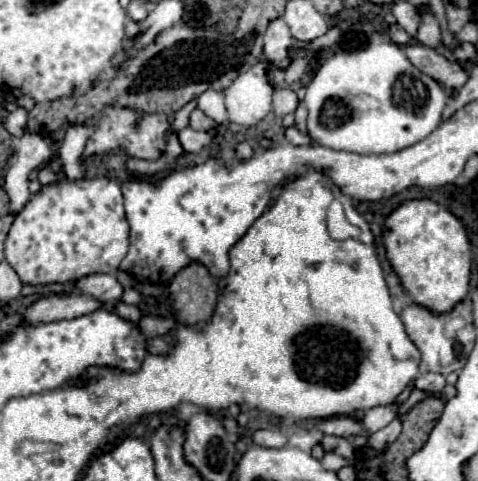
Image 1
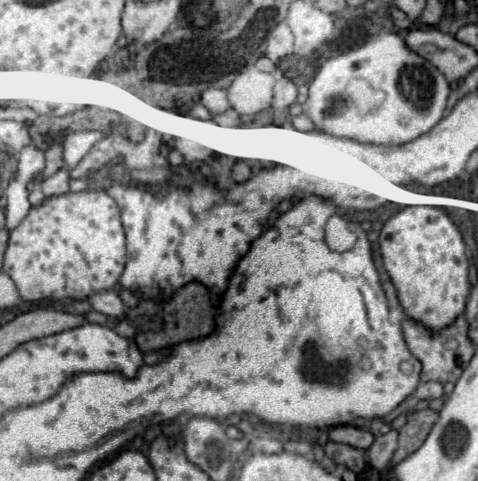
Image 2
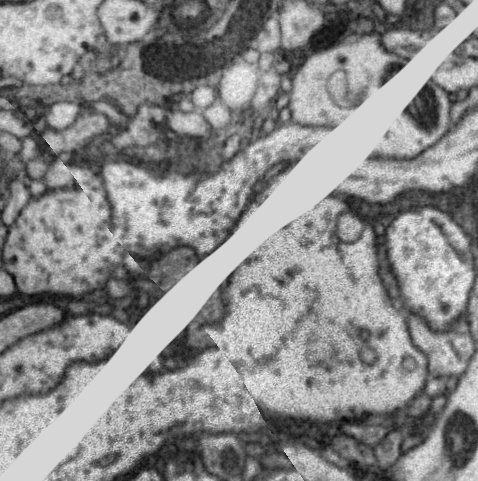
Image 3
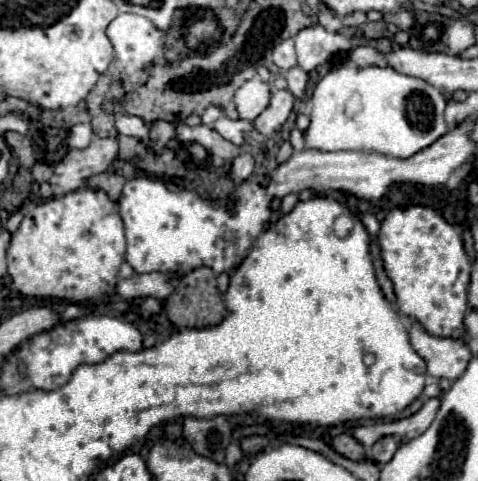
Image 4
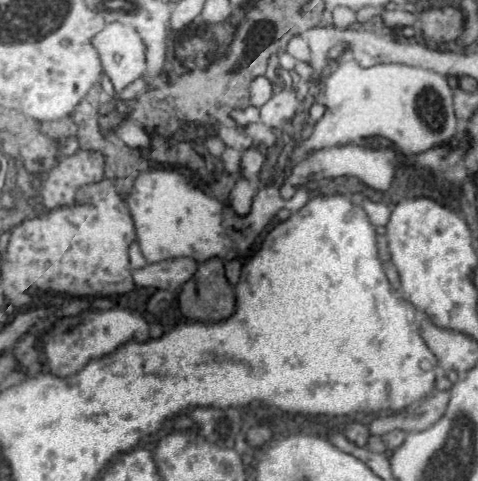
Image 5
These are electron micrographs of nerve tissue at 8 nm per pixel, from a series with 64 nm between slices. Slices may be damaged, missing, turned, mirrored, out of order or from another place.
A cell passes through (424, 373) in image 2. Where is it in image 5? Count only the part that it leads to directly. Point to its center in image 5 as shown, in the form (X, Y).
(455, 352)

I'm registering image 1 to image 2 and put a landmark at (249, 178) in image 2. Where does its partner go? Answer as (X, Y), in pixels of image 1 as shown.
(253, 162)

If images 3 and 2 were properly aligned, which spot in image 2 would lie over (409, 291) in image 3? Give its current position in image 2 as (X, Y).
(405, 301)

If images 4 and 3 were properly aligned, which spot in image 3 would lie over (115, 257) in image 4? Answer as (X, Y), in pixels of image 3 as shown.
(112, 258)

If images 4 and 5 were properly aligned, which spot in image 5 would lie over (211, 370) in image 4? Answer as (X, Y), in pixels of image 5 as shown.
(220, 360)

